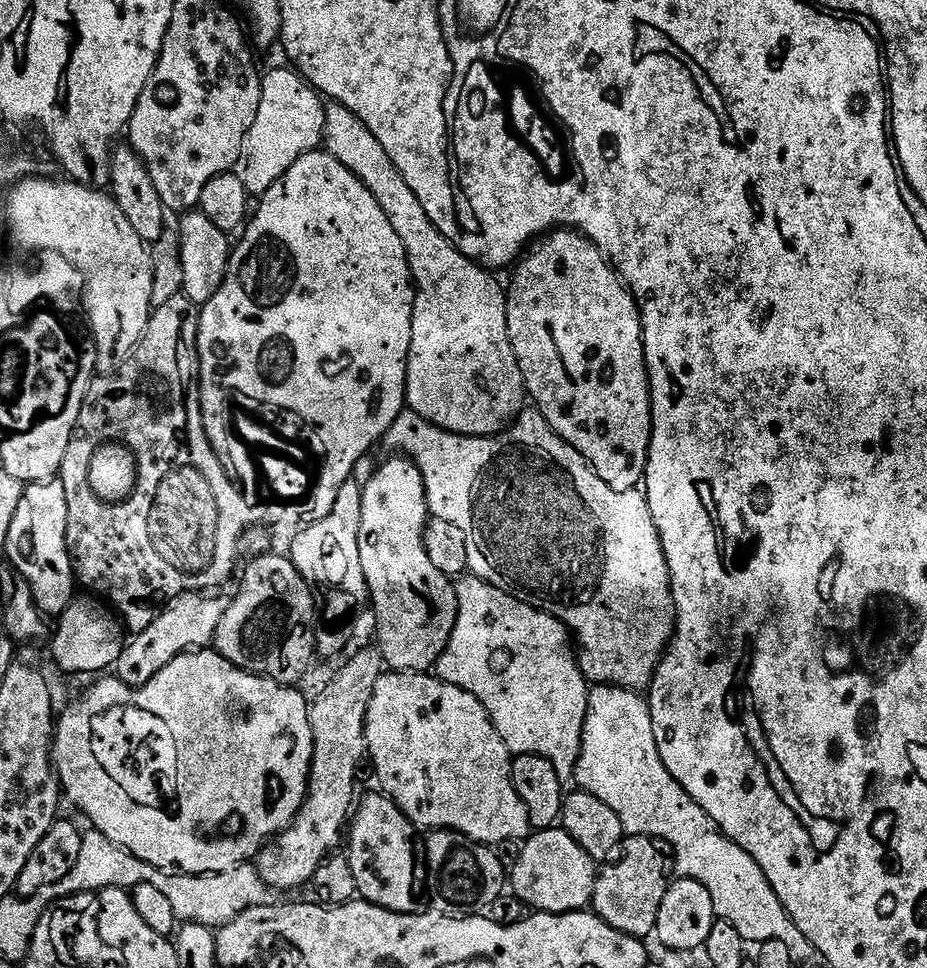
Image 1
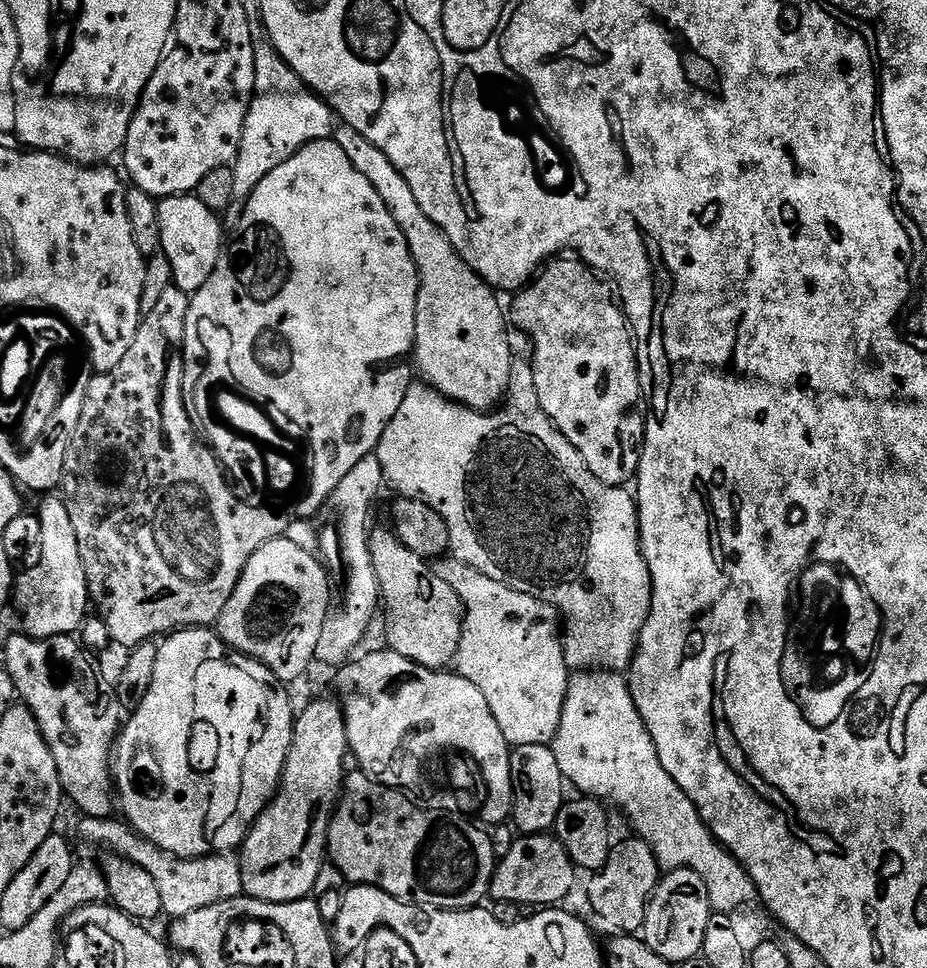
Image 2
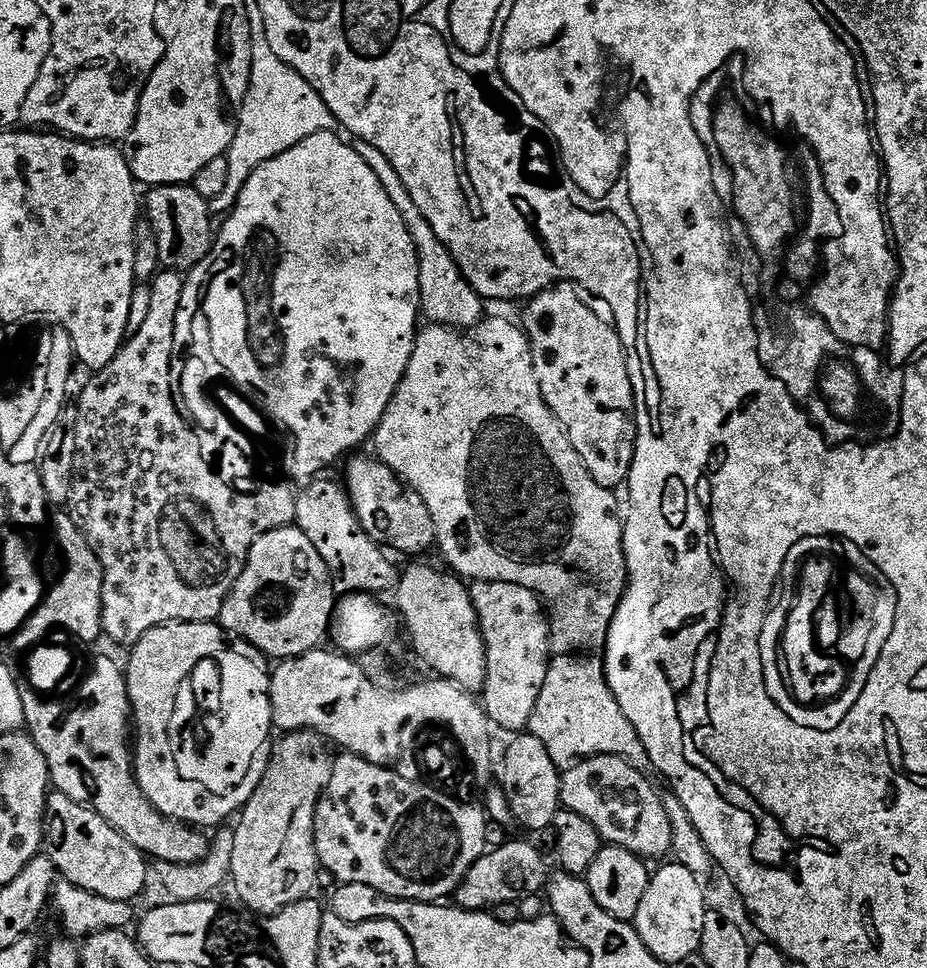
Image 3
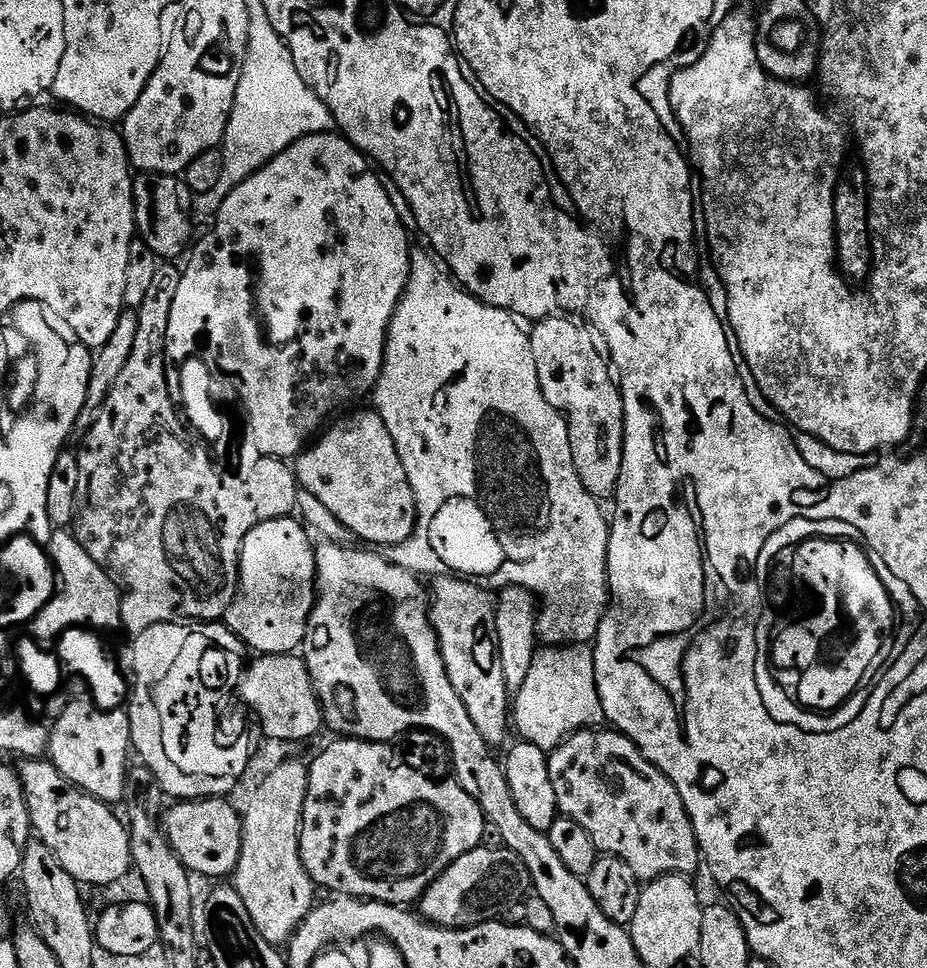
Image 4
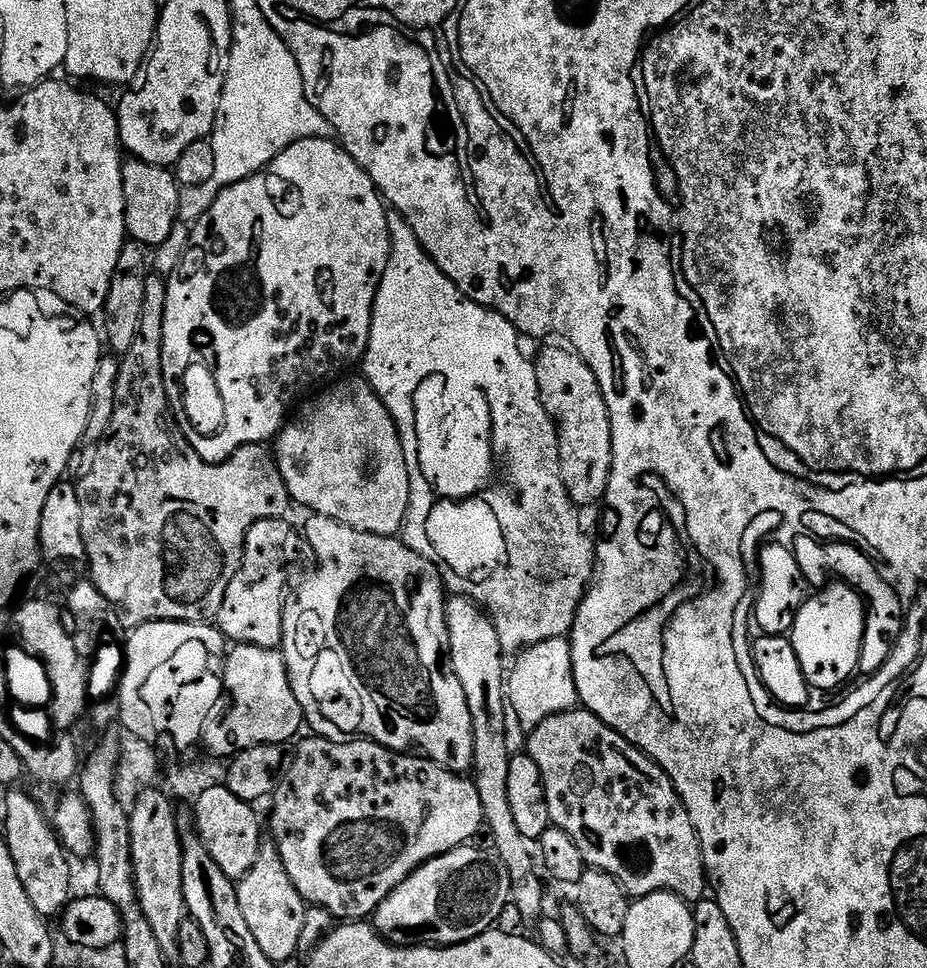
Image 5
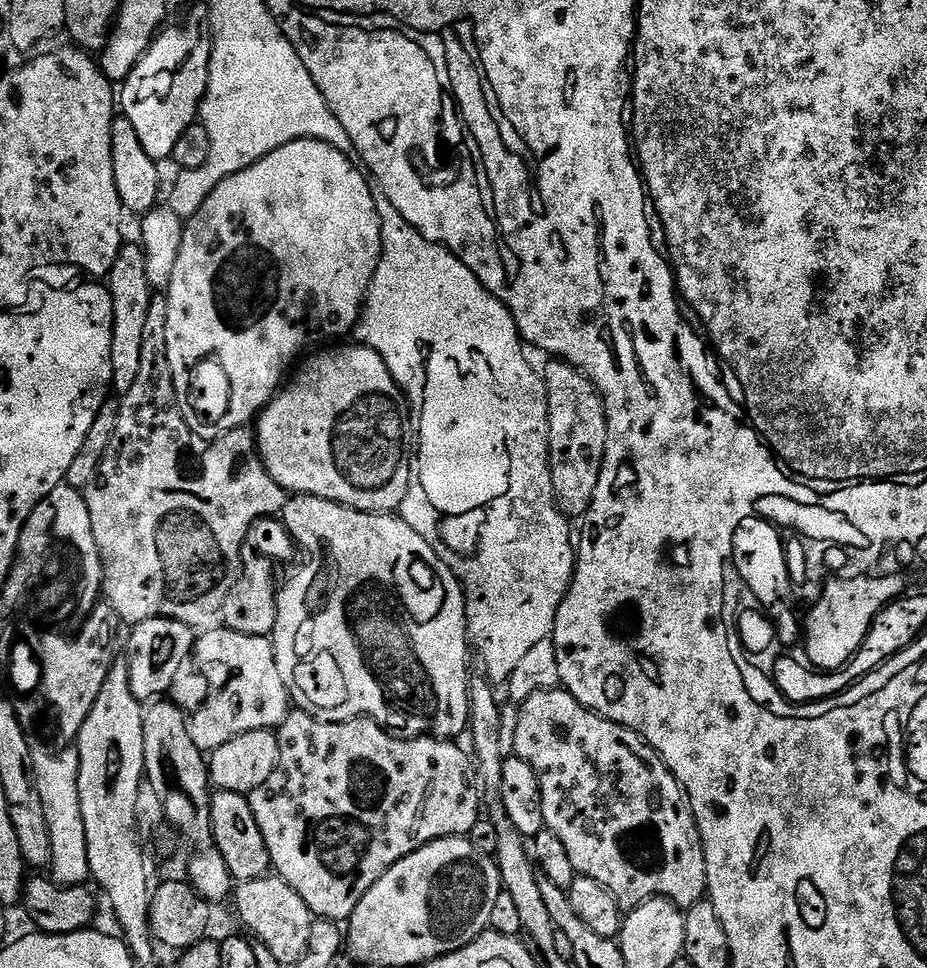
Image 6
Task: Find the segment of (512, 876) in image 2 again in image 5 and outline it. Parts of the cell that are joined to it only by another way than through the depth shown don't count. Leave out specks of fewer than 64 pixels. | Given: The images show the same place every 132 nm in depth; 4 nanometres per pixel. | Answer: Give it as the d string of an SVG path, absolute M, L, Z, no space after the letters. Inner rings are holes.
M471 843L462 844L413 870L377 906L374 913L376 931L401 946L465 944L489 931L497 923L502 908L512 899L512 879L499 858L492 854L487 856L482 849L472 847Z

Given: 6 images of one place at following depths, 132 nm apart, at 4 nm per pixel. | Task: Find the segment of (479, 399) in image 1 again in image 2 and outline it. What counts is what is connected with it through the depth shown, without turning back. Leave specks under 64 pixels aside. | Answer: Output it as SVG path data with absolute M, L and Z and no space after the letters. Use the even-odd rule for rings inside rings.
M347 126L335 129L334 138L342 146L346 158L378 190L378 198L386 202L386 210L394 214L394 222L406 234L410 254L418 270L418 302L416 303L416 347L414 368L419 379L446 398L464 404L467 408L492 410L508 395L514 359L508 332L504 329L506 312L500 309L501 297L480 275L460 257L458 250L442 234L442 230L418 206L410 182L358 130Z

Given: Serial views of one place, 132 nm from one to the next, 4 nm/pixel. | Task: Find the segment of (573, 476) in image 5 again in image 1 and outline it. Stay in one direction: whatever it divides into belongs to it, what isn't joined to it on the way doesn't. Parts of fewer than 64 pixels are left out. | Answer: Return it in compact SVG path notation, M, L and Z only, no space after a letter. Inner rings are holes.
M556 230L545 235L515 265L514 271L516 273L512 276L512 285L509 283L506 288L508 297L506 322L512 349L522 370L524 386L531 403L533 400L536 403L533 405L544 415L548 425L567 444L574 446L574 450L578 450L582 458L586 458L588 465L598 474L598 478L602 478L602 482L606 482L606 486L610 486L610 490L631 492L639 489L648 465L648 451L652 441L652 389L648 383L648 363L644 360L644 331L640 325L640 308L636 304L636 299L629 292L627 284L620 279L619 272L612 267L608 257L601 252L600 247L575 230Z

